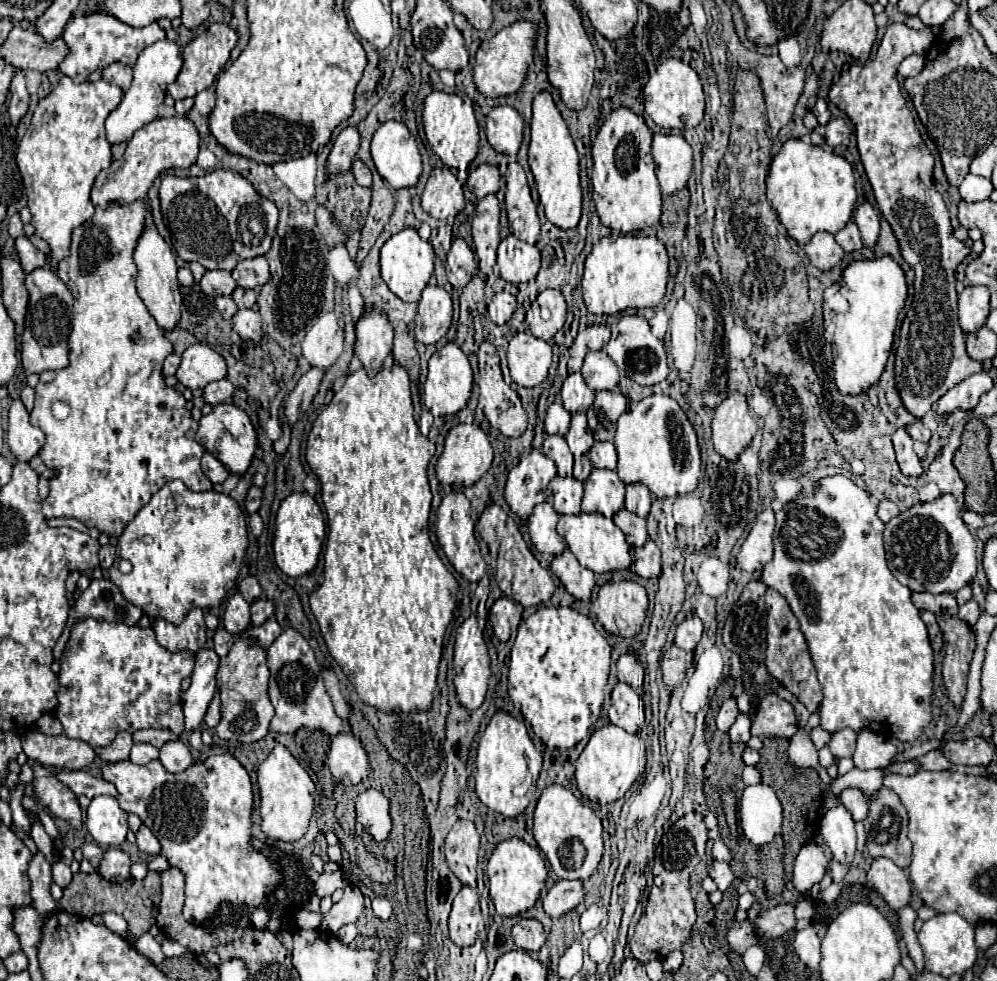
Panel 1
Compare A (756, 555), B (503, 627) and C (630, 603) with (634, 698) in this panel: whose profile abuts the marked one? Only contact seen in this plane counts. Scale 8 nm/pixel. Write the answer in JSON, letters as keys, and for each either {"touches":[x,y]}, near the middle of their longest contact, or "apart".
{"A":"apart","B":"apart","C":"apart"}

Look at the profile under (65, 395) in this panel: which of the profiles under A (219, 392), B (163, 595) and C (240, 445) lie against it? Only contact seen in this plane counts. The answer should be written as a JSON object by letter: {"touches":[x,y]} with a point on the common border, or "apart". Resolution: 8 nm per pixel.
{"A":"apart","B":{"touches":[157,491]},"C":{"touches":[196,439]}}

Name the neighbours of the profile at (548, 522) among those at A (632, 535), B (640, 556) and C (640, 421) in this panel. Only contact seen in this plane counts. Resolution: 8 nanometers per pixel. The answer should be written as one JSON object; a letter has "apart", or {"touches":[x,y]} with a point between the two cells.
{"A":"apart","B":"apart","C":"apart"}

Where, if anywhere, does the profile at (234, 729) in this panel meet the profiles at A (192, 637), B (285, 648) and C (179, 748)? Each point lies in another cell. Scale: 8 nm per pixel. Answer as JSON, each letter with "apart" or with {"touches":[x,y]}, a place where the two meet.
{"A":"apart","B":{"touches":[268,689]},"C":"apart"}

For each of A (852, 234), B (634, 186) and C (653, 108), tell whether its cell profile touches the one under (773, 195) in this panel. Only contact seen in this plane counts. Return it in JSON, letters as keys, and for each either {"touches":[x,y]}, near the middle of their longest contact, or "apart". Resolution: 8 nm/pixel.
{"A":{"touches":[843,226]},"B":"apart","C":"apart"}

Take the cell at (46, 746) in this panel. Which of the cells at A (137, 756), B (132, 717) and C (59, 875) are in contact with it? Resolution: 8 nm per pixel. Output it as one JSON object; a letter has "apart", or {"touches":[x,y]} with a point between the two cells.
{"A":"apart","B":{"touches":[79,739]},"C":"apart"}

